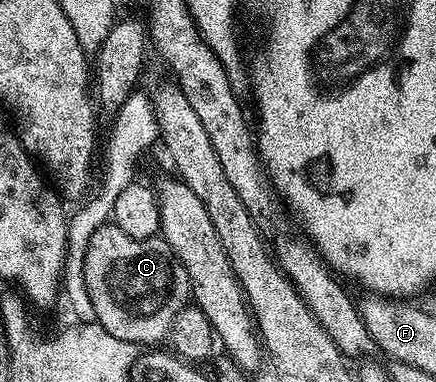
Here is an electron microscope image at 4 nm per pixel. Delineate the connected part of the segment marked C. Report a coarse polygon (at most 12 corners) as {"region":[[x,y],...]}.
{"region":[[106,222],[84,285],[113,337],[158,345],[191,302],[161,237]]}

